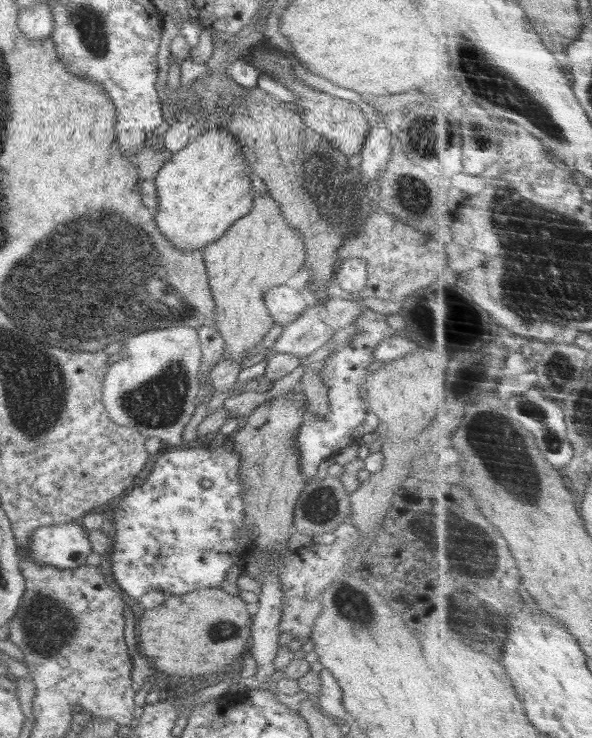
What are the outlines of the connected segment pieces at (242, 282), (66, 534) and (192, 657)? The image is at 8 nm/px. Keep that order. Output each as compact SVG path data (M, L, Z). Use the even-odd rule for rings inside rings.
M254 196L254 206L252 212L244 218L240 218L238 222L234 222L228 230L228 234L224 234L222 238L211 242L203 248L203 261L205 267L208 268L208 284L210 286L212 298L214 300L214 328L220 333L220 338L224 340L224 355L222 359L243 359L241 366L247 366L256 361L248 356L250 351L254 351L256 347L262 344L266 333L274 325L274 320L264 303L264 294L274 288L274 286L285 285L287 280L293 277L301 267L306 263L306 253L303 247L303 240L300 236L294 234L286 222L284 216L278 208L278 202L274 202L271 196Z
M79 520L34 529L29 542L30 559L60 569L85 565L92 552L86 533Z
M204 587L186 594L171 595L153 609L146 609L138 622L138 641L144 657L151 658L157 675L183 676L191 679L198 675L221 677L231 671L232 662L242 656L250 646L249 634L253 625L246 609L246 602L238 595L232 595L220 587Z

